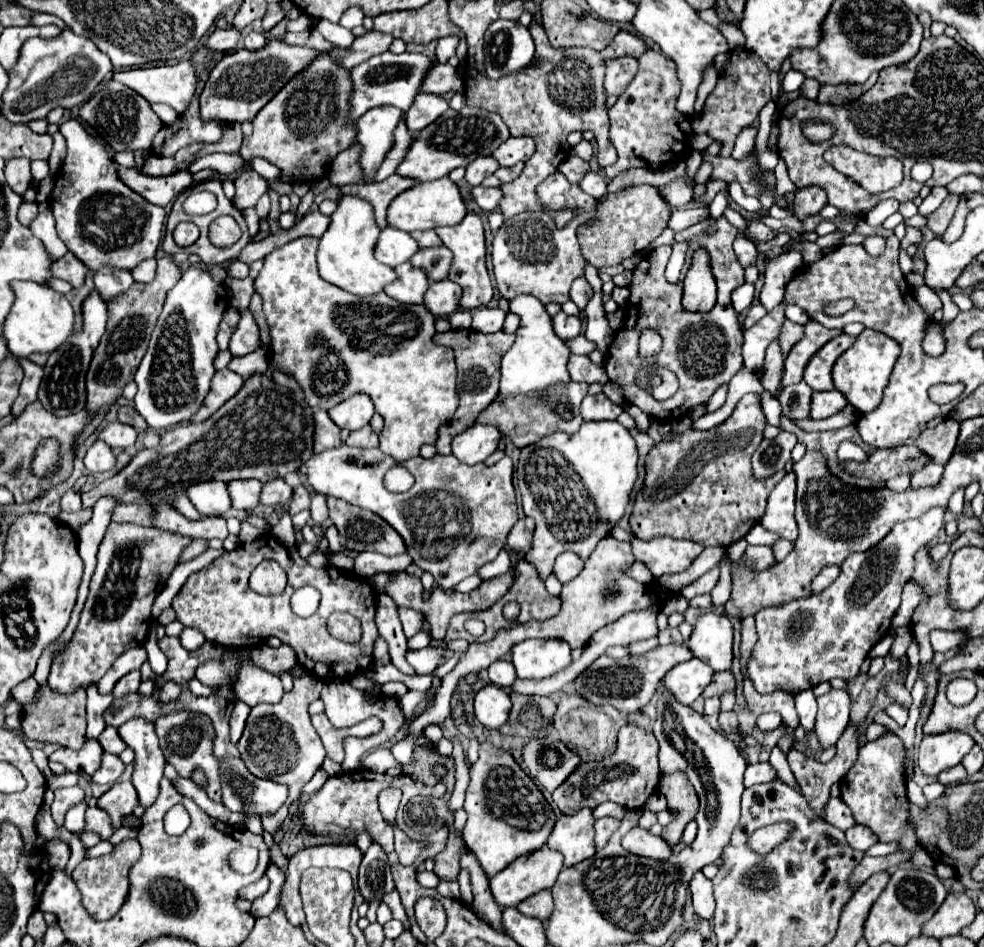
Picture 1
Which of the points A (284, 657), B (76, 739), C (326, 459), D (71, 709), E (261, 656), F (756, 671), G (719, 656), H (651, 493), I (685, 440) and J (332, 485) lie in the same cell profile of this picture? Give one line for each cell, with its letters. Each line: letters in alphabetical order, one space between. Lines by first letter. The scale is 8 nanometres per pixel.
A E
B D
C J
F
G
H I

